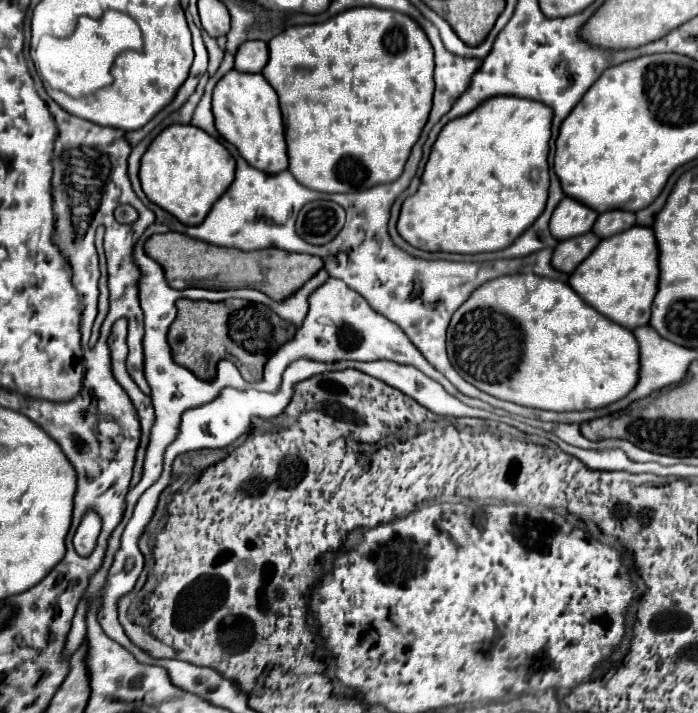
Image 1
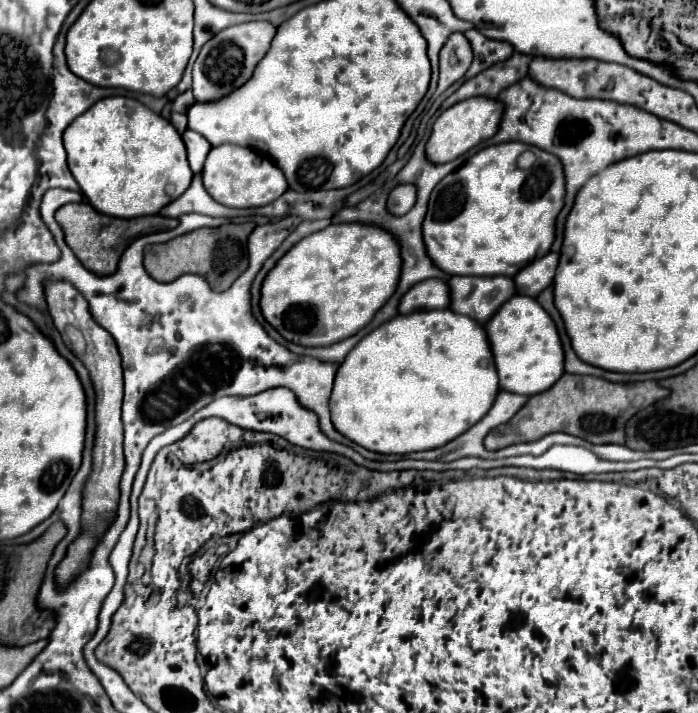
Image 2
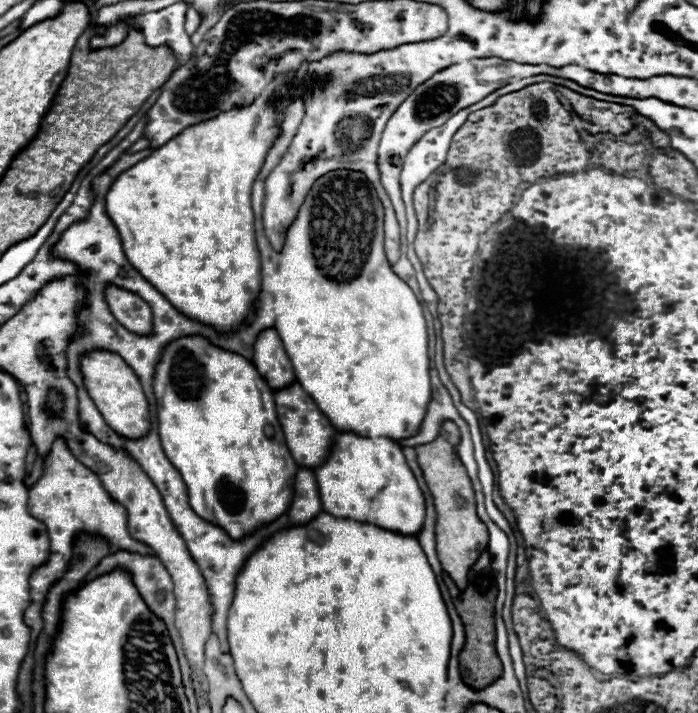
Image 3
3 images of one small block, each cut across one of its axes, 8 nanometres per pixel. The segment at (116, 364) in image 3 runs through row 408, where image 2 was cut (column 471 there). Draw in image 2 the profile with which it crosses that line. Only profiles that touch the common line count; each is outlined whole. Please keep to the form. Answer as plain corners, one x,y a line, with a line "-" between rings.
468,98
464,102
454,104
452,108
444,110
432,126
432,134
426,142
426,156
432,164
446,164
456,160
458,156
466,154
470,148
478,146
480,142
492,138
500,126
500,114
504,106
498,100
490,98

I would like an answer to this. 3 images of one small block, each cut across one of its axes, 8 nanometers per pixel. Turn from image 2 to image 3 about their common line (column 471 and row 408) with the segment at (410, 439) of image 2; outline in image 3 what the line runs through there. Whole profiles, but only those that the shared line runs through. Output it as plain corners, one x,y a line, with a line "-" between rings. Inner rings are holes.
334,170
316,180
280,252
279,282
276,276
277,270
272,276
262,276
262,288
272,298
276,332
294,366
296,380
332,426
362,438
390,438
394,442
412,438
432,400
426,322
418,298
392,272
384,256
384,210
364,174
-
370,272
374,272
372,280

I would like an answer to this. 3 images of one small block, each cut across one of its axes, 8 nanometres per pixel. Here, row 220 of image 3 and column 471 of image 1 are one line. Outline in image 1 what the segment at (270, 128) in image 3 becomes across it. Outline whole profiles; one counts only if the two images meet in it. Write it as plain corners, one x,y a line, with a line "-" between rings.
496,96
468,116
448,122
432,146
418,190
402,204
398,234
410,246
426,252
478,254
508,248
544,210
548,198
550,124
552,110
516,96

